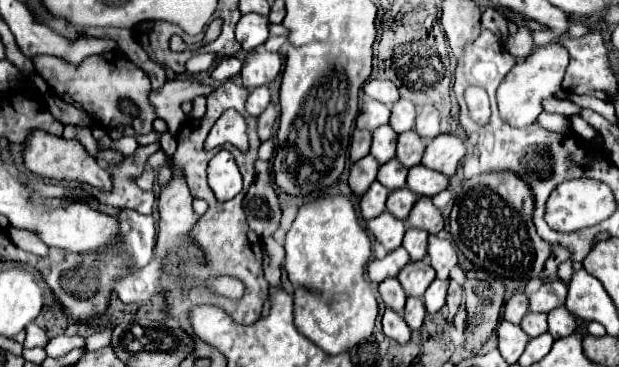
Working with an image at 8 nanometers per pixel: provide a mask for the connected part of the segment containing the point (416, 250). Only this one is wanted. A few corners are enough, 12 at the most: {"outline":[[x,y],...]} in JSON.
{"outline":[[410,227],[402,247],[412,261],[426,257],[428,233]]}

